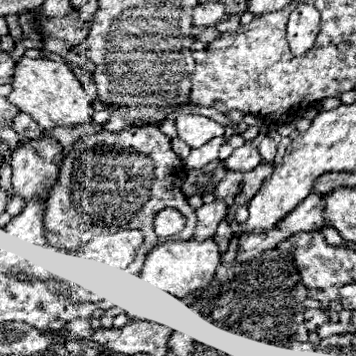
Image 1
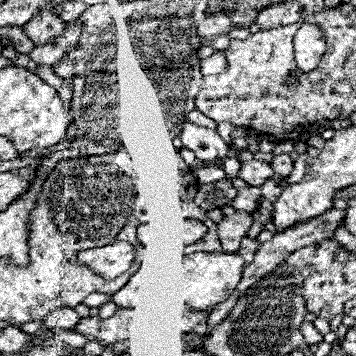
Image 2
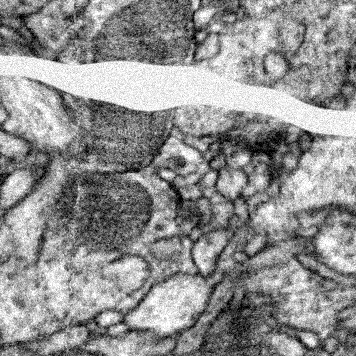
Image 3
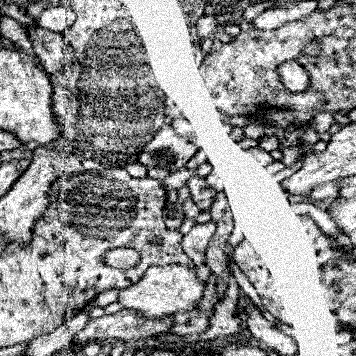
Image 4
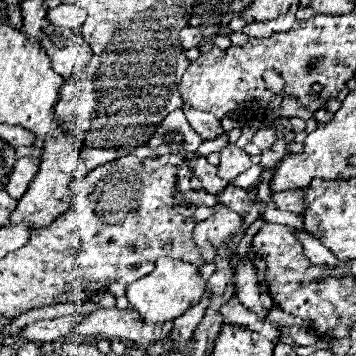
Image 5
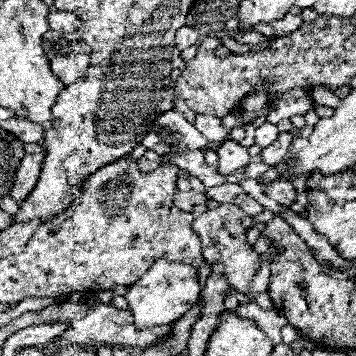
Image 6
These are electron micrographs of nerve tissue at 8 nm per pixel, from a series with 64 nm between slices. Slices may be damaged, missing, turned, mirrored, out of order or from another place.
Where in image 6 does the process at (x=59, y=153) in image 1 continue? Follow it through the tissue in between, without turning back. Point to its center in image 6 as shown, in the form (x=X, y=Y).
(x=30, y=170)

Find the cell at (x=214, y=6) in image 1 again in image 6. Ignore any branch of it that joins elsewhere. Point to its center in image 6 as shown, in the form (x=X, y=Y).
(x=187, y=36)

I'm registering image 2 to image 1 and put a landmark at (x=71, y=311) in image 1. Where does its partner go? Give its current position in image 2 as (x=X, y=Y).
(x=57, y=302)

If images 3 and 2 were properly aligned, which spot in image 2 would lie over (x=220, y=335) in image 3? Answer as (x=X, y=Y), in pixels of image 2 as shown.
(x=248, y=313)

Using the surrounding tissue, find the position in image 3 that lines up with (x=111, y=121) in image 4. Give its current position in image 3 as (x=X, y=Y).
(x=127, y=129)

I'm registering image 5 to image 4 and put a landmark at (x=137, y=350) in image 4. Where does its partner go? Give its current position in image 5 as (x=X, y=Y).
(x=145, y=353)

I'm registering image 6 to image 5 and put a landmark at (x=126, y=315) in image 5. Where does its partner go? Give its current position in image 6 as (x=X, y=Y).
(x=124, y=319)

